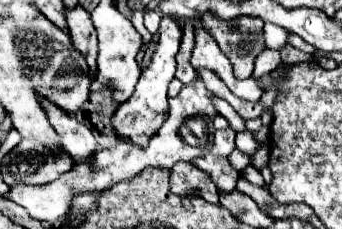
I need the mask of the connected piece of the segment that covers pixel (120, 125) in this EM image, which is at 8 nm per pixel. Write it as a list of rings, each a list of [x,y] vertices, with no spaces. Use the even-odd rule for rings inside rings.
[[[164,17],[162,25],[160,25],[160,41],[156,43],[156,51],[152,55],[150,67],[146,67],[142,71],[134,97],[130,97],[124,105],[120,105],[116,109],[116,113],[112,115],[112,129],[120,139],[128,139],[138,147],[146,147],[148,139],[156,133],[156,129],[160,129],[162,121],[166,119],[166,109],[168,109],[166,91],[168,91],[168,83],[172,81],[174,71],[176,71],[174,55],[178,53],[180,39],[182,39],[182,31],[176,25],[176,21],[172,17]]]

